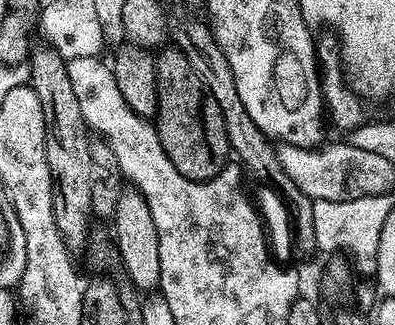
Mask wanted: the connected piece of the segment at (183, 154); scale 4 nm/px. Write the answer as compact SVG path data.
M172 45L163 51L156 55L158 109L154 116L154 126L162 141L162 149L166 149L166 157L170 157L174 169L178 169L182 177L197 181L212 179L230 163L222 109L218 109L218 101L214 101L214 97L198 77L194 65L190 65L179 46Z

